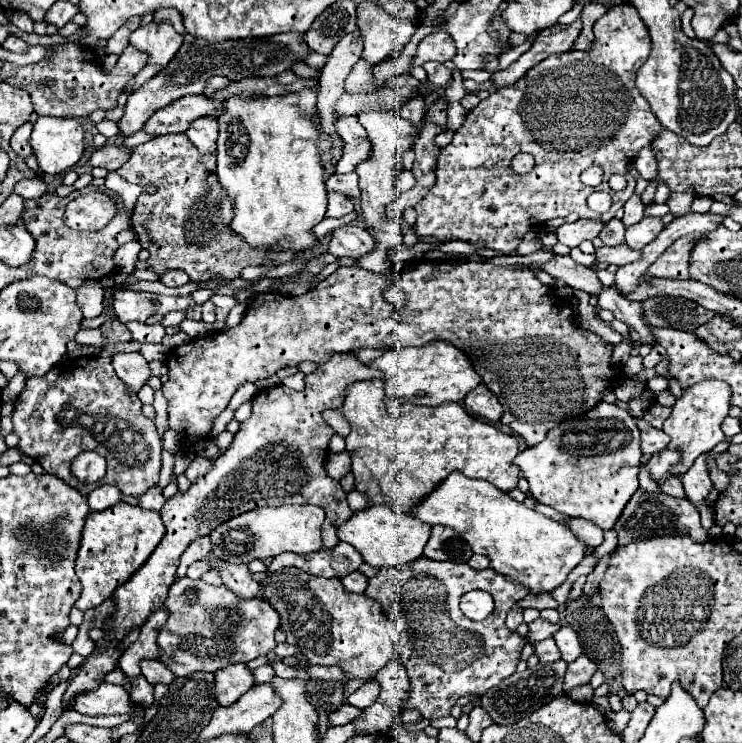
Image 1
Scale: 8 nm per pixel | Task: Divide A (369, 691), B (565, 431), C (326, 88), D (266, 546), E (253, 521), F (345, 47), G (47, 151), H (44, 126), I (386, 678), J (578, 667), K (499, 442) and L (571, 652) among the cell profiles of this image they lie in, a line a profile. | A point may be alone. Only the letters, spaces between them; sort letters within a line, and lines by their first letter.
A
B
C F
D E
G H
I
J
K
L

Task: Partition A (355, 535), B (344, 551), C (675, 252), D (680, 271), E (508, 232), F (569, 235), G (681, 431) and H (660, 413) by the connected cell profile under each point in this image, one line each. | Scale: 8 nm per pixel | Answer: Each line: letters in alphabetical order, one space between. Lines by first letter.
A
B
C D
E
F
G
H

